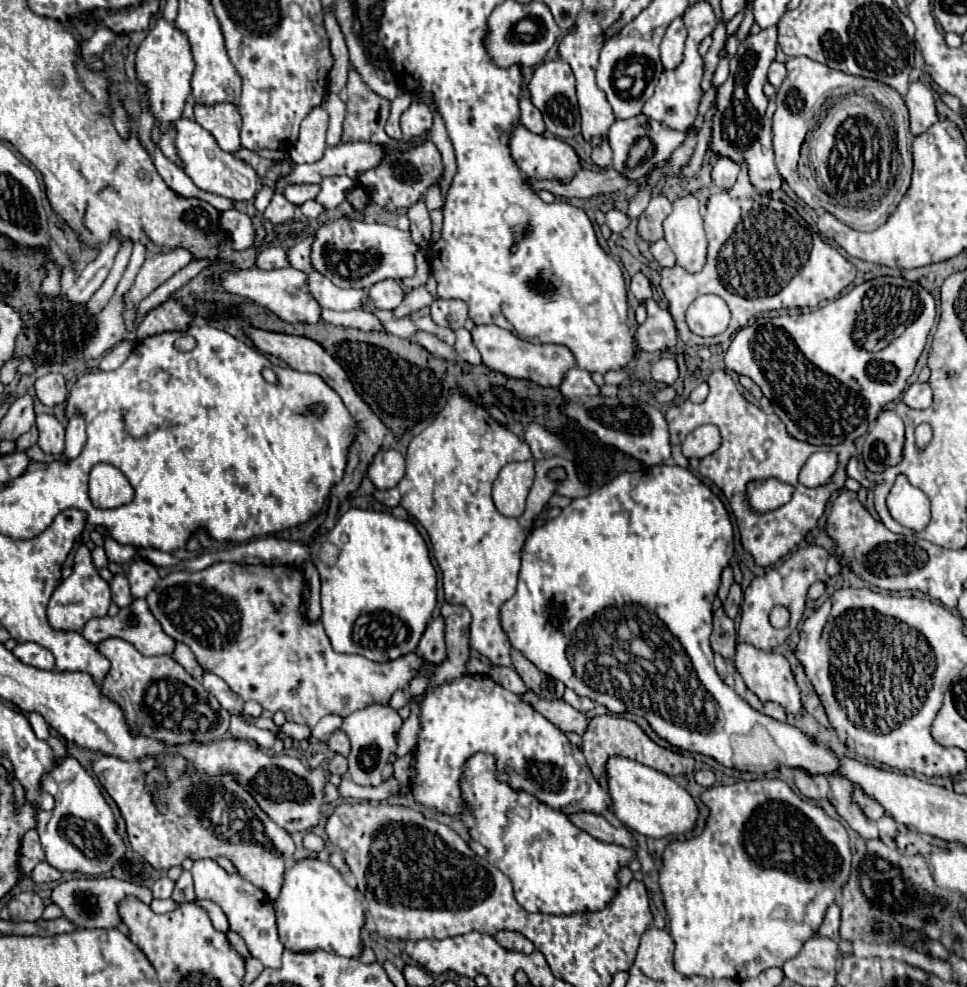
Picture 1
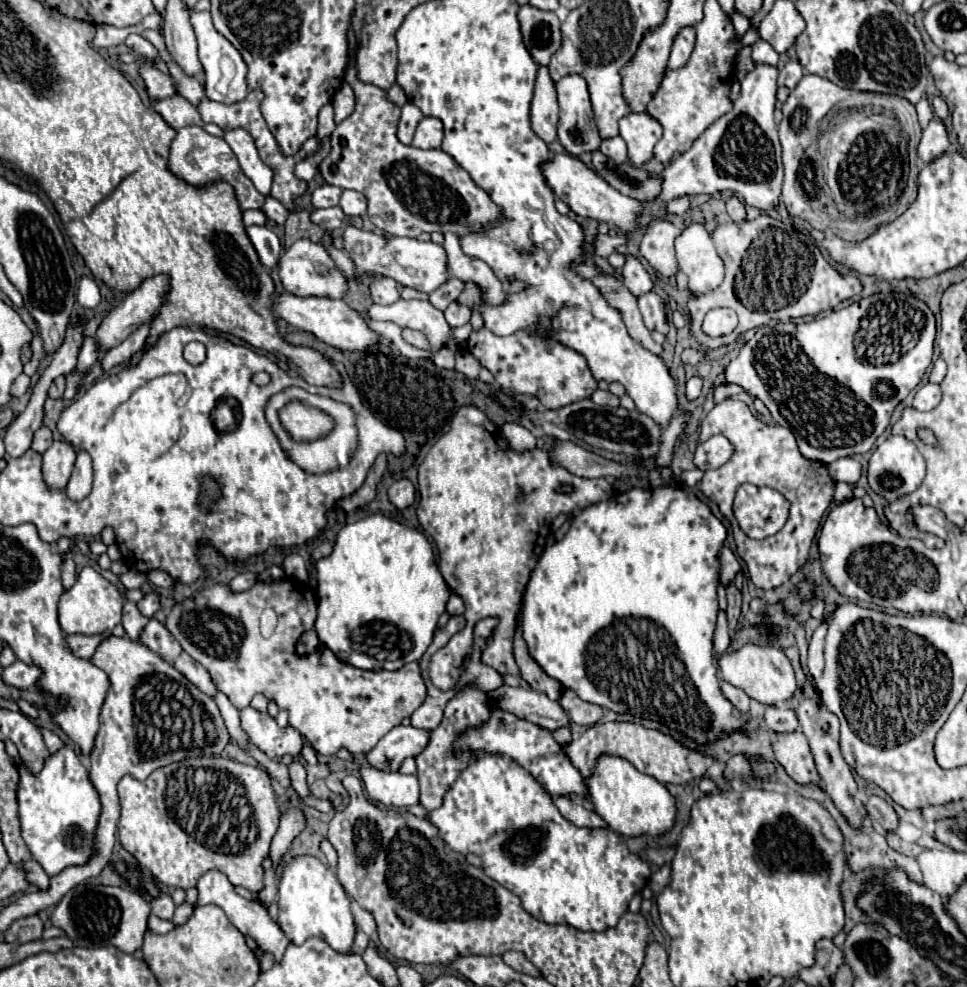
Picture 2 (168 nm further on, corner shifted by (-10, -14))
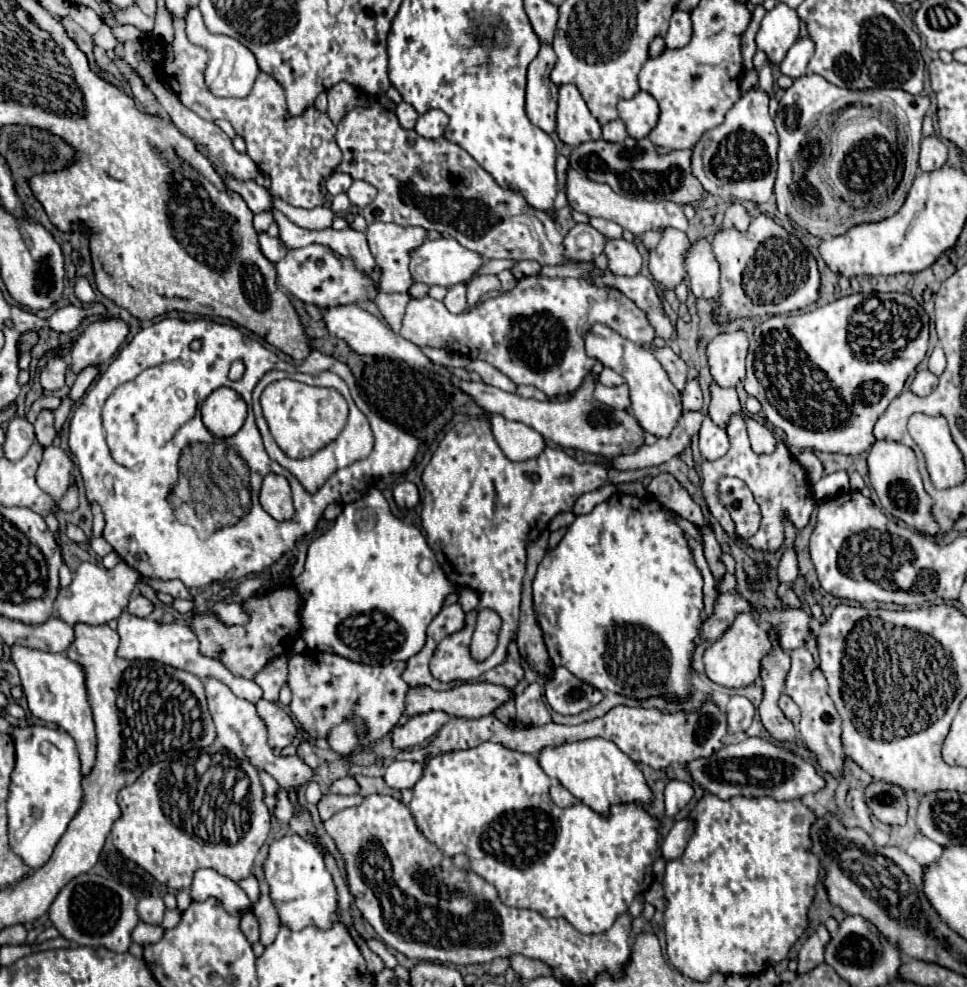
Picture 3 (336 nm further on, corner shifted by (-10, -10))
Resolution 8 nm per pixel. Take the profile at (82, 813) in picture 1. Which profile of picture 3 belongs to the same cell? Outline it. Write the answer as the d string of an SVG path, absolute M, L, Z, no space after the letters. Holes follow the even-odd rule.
M44 725L14 727L16 767L8 797L10 847L30 869L40 869L82 807L82 773L74 739L62 729Z

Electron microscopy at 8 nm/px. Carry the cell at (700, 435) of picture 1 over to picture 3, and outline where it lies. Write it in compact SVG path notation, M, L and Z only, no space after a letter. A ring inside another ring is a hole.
M710 417L704 419L700 429L700 453L704 461L716 461L724 457L730 449L728 435L722 427L718 427Z

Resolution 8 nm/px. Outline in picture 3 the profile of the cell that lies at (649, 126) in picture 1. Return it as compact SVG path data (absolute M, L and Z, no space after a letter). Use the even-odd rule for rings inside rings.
M640 91L628 101L620 101L618 115L626 125L626 131L632 139L644 139L658 123L658 103L652 99L652 95Z

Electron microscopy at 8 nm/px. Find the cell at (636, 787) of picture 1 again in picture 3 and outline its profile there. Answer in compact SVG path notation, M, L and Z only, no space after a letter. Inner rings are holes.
M586 739L572 745L566 743L564 747L548 747L540 751L540 767L548 777L556 777L574 797L604 817L610 815L610 807L614 805L650 805L654 799L640 767L612 741L606 739Z

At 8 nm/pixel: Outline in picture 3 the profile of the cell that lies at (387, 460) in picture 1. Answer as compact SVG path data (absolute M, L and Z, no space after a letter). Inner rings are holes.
M402 481L394 487L394 501L400 509L412 509L418 503L418 489L412 481Z

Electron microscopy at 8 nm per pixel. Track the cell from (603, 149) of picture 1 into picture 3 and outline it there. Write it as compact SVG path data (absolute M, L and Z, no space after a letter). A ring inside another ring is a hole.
M620 119L612 121L612 123L606 123L602 127L602 139L604 141L610 141L610 143L622 143L626 139L626 127L624 123L620 123Z

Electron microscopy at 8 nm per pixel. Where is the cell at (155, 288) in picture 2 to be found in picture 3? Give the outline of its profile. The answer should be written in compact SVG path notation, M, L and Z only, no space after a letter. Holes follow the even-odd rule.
M106 317L90 323L70 351L72 369L80 373L88 365L104 365L130 333L130 325L120 317Z

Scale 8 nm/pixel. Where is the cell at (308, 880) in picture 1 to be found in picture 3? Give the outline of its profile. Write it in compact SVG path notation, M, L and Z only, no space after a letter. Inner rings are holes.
M284 835L280 839L274 839L264 863L264 875L270 885L270 897L274 901L274 907L278 911L280 923L292 931L302 931L304 927L318 927L318 929L330 929L336 921L336 911L338 911L338 895L336 895L336 885L332 881L330 871L324 865L322 853L308 841L304 841L298 835Z

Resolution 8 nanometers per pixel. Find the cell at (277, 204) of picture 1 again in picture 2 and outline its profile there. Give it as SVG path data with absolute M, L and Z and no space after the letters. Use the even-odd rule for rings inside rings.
M268 195L268 197L266 197L266 201L264 201L262 213L264 213L268 219L276 221L278 225L284 225L284 221L286 221L286 217L288 217L286 207L284 207L278 199L274 199L274 197L270 197L270 195Z

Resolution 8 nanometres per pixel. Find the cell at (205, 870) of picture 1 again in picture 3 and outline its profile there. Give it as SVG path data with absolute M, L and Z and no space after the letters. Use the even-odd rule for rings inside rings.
M198 869L194 873L190 895L194 901L206 901L208 897L216 897L230 915L236 915L238 911L248 913L252 909L246 893L232 879L220 875L214 869Z

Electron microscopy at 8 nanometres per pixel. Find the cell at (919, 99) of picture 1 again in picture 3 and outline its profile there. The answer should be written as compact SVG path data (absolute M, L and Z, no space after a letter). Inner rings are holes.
M924 137L920 143L920 169L922 171L934 171L942 167L948 159L948 147L936 137Z

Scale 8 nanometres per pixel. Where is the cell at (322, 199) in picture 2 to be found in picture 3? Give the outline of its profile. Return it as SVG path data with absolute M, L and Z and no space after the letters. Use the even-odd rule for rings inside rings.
M332 173L330 179L324 183L324 189L328 195L338 195L348 191L348 187L352 185L352 179L348 175L340 175L340 173Z

